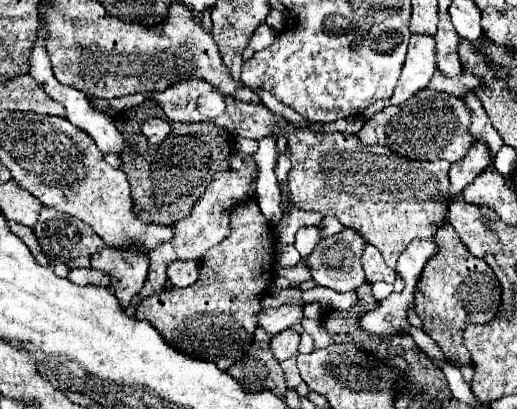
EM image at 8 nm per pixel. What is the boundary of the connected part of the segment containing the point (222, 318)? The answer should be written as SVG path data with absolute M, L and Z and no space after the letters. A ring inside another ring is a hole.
M255 200L237 208L229 226L229 236L203 256L201 276L195 284L187 288L171 286L167 292L143 300L135 310L135 316L149 320L173 348L215 362L225 372L253 344L253 332L259 326L257 312L263 308L261 298L273 277L276 244L275 230Z

